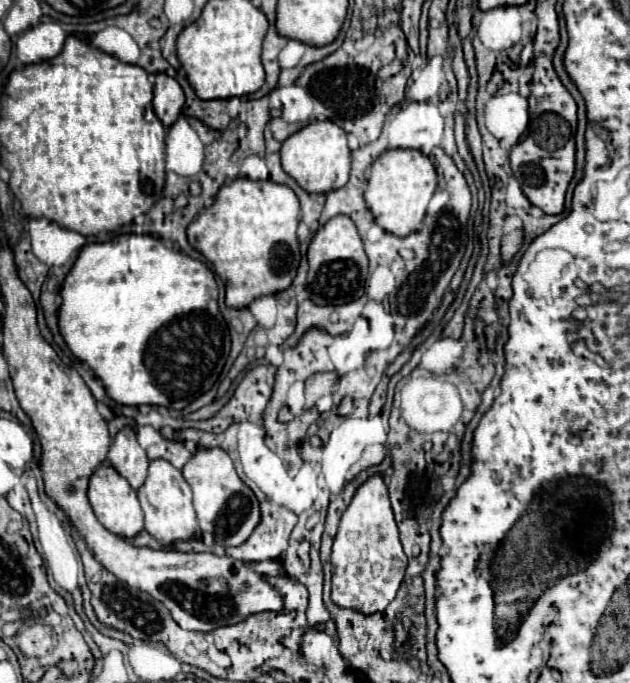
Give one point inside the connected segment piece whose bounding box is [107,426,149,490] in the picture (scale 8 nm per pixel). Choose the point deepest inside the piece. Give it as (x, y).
(125, 455)

